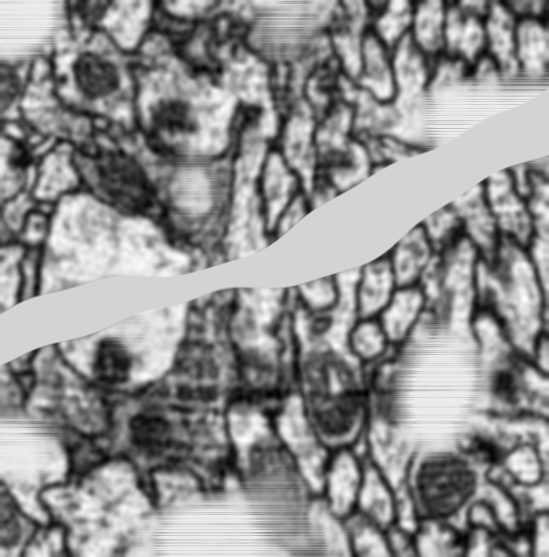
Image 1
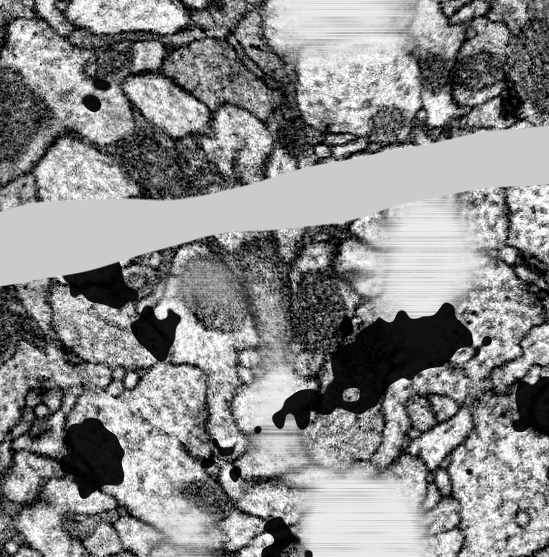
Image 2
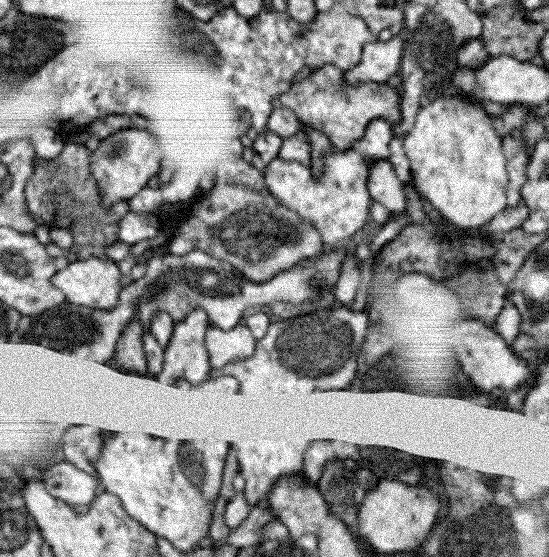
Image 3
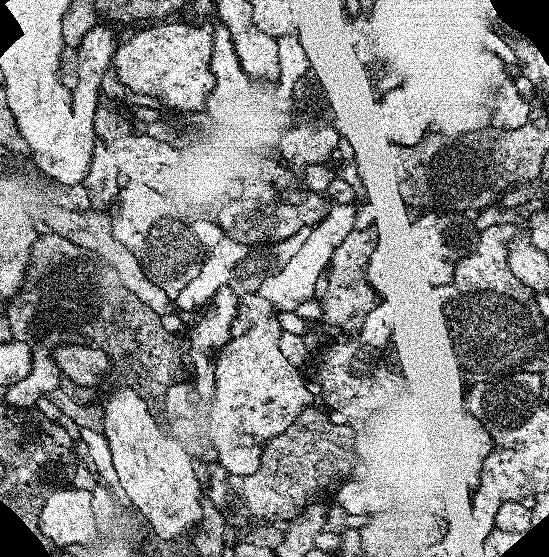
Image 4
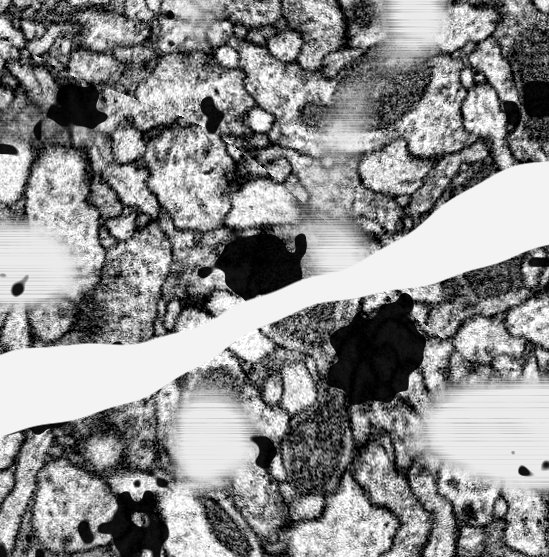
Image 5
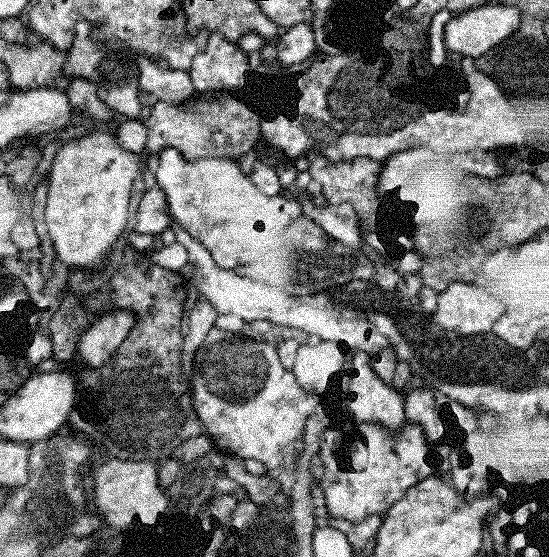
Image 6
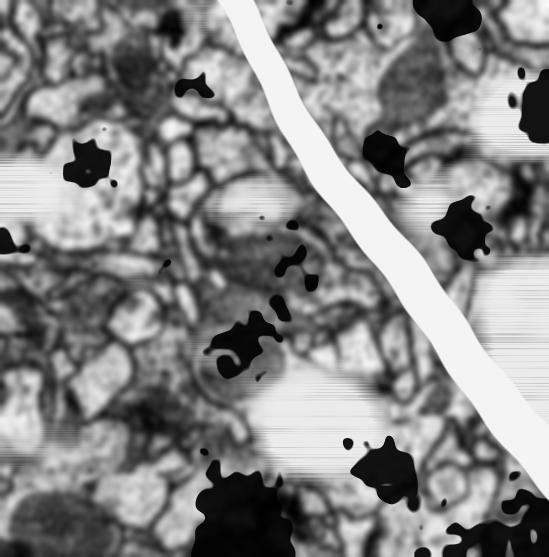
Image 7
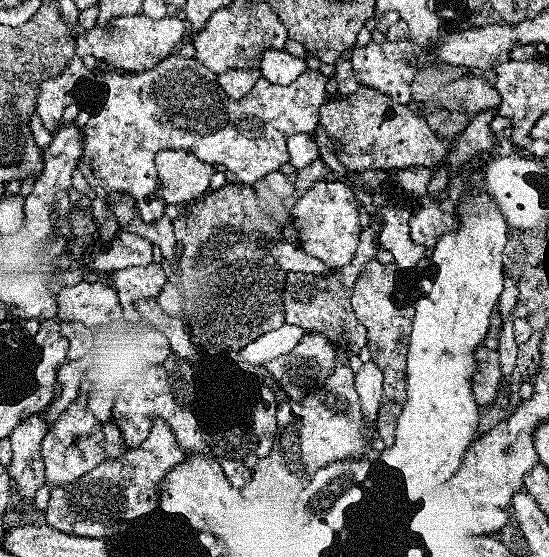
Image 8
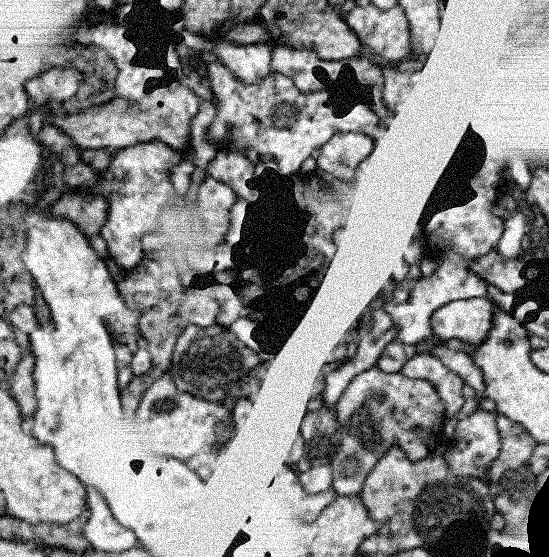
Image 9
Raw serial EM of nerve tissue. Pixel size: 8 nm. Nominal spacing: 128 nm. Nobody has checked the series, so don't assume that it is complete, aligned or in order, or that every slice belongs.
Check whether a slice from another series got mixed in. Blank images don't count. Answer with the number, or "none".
1

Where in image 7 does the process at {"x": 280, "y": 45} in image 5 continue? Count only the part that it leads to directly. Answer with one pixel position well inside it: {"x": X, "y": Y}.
{"x": 349, "y": 15}

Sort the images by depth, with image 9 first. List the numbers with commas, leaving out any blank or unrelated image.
9, 8, 5, 4, 6, 3, 7, 2

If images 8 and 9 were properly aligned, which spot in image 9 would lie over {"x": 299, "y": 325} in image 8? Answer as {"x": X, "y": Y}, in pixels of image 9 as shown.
{"x": 213, "y": 315}

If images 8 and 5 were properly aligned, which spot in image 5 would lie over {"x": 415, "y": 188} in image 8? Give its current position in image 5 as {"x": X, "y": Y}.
{"x": 109, "y": 158}

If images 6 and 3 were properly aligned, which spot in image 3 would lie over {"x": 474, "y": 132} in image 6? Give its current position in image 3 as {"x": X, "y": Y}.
{"x": 78, "y": 105}

